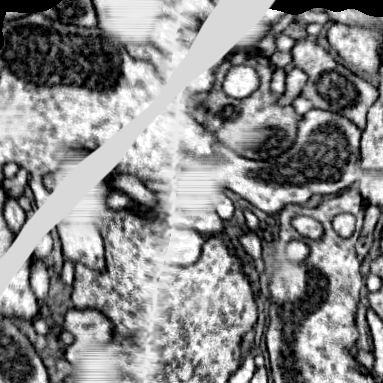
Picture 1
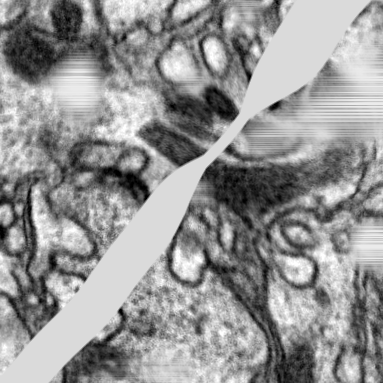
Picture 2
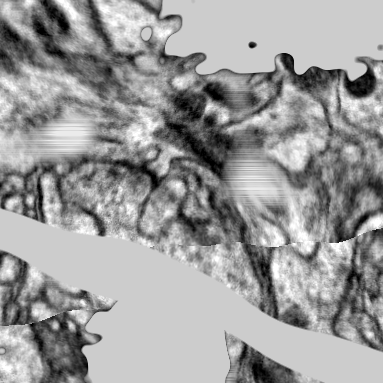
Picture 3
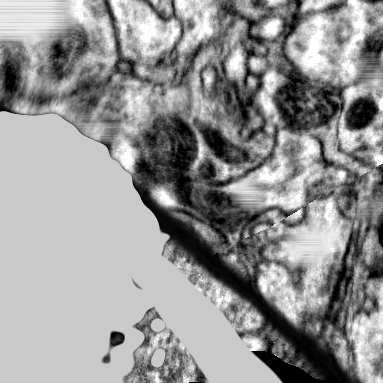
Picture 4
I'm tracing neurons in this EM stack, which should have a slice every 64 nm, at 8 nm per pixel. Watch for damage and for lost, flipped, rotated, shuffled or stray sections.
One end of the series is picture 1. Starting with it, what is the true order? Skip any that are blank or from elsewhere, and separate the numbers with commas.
1, 2, 3, 4

